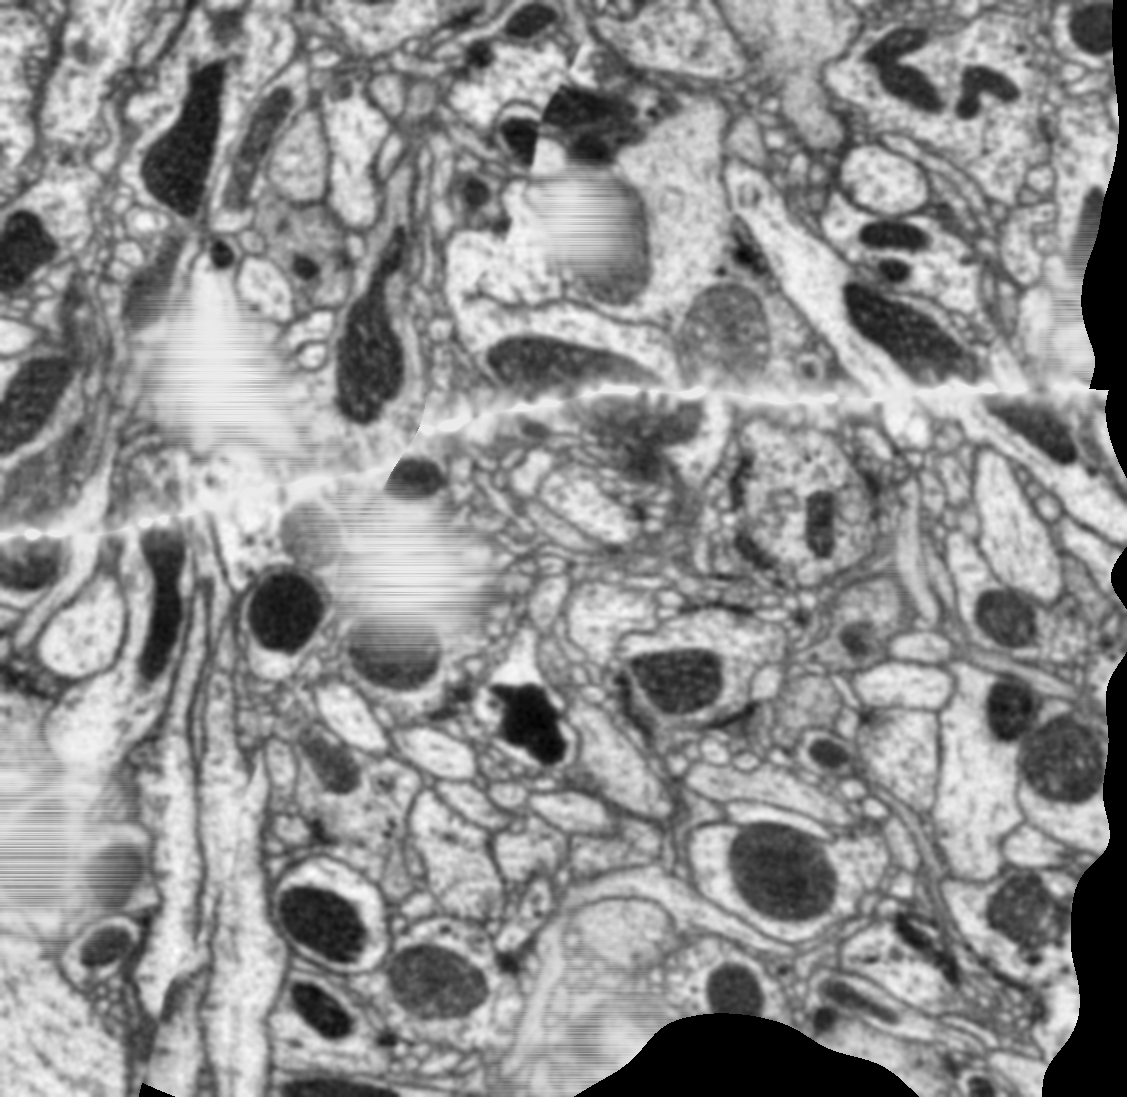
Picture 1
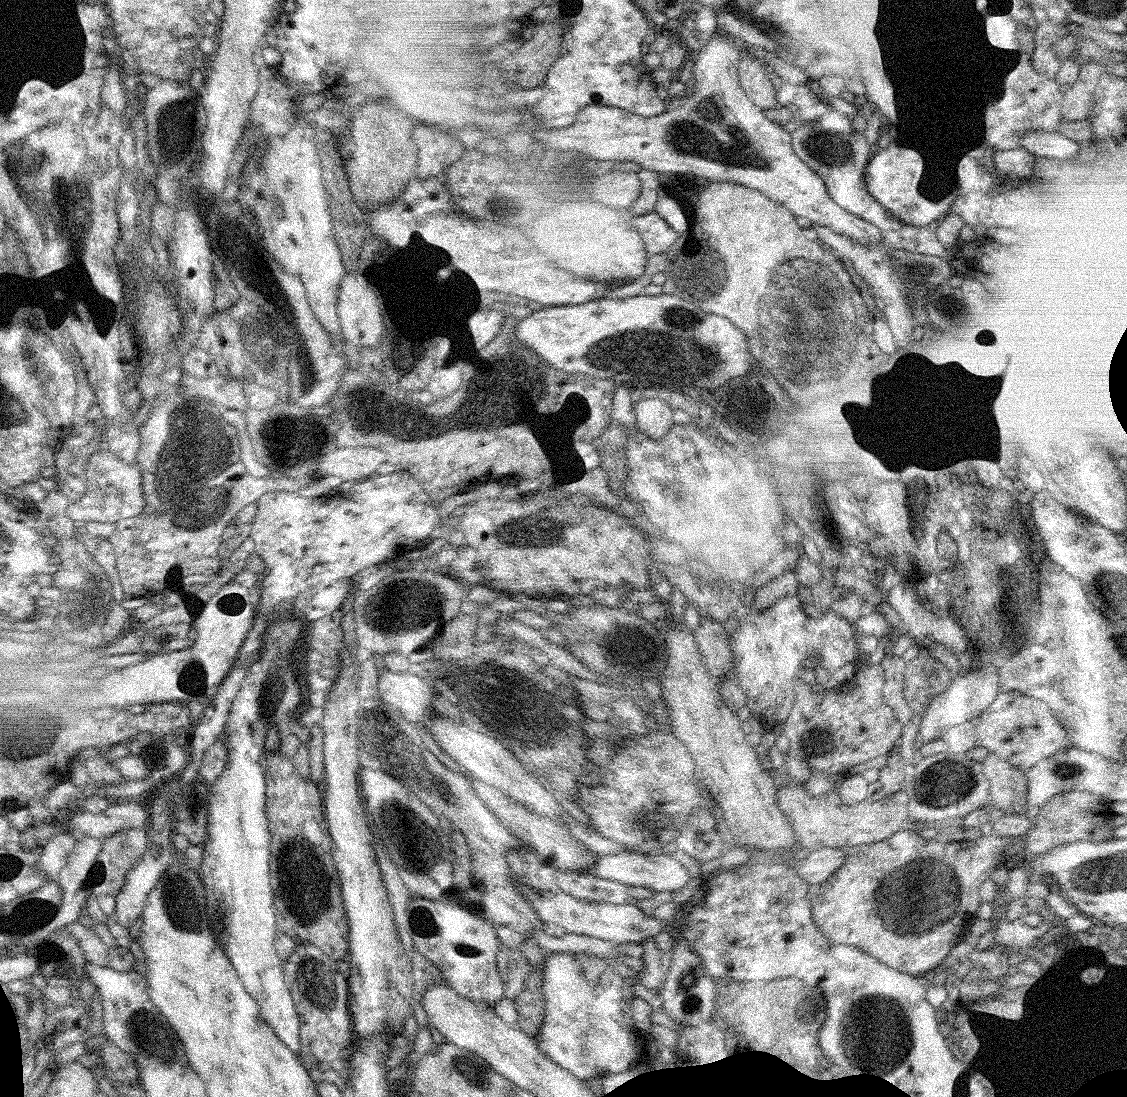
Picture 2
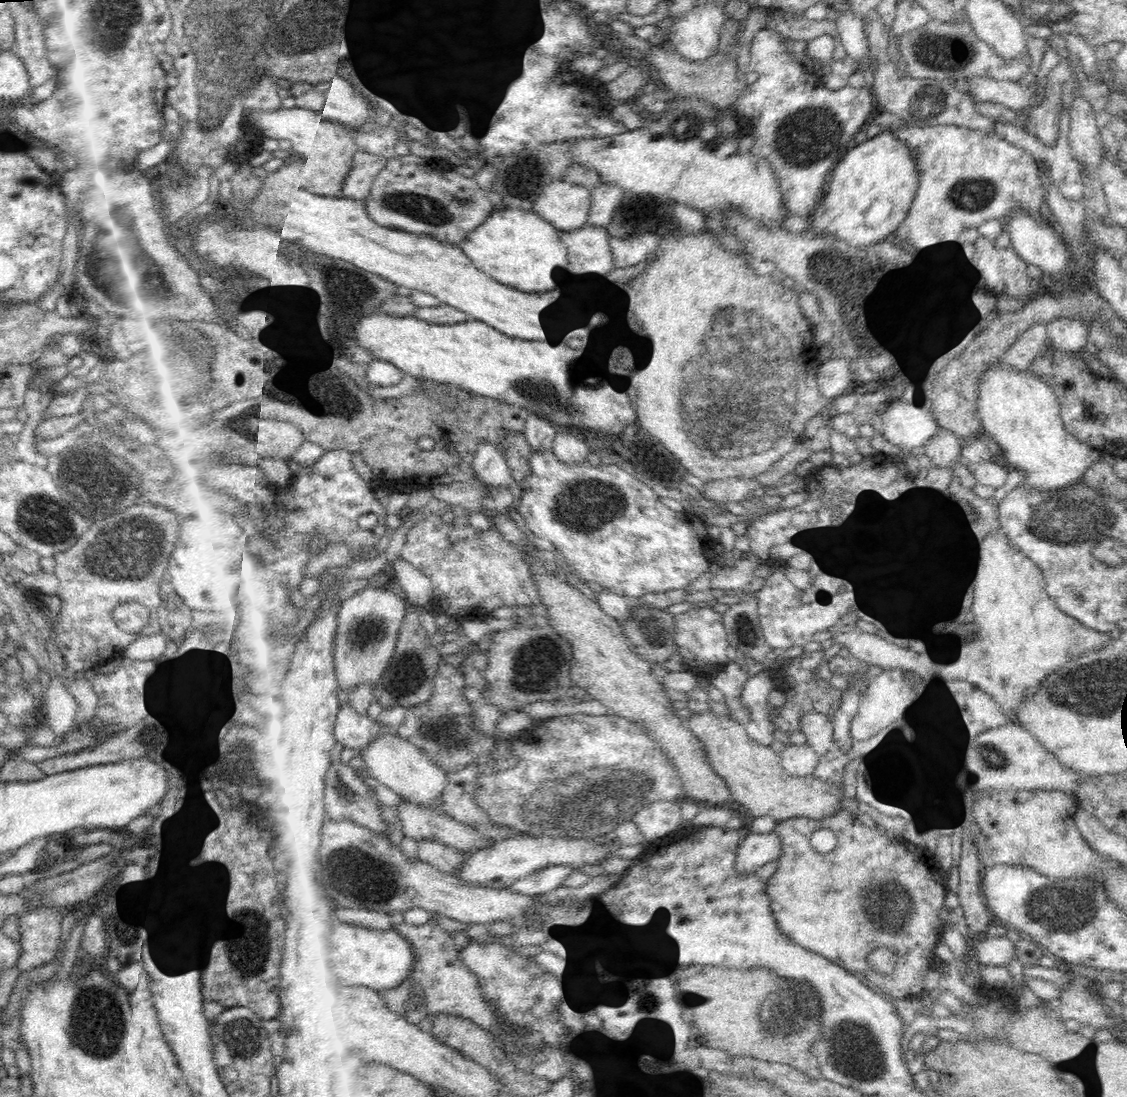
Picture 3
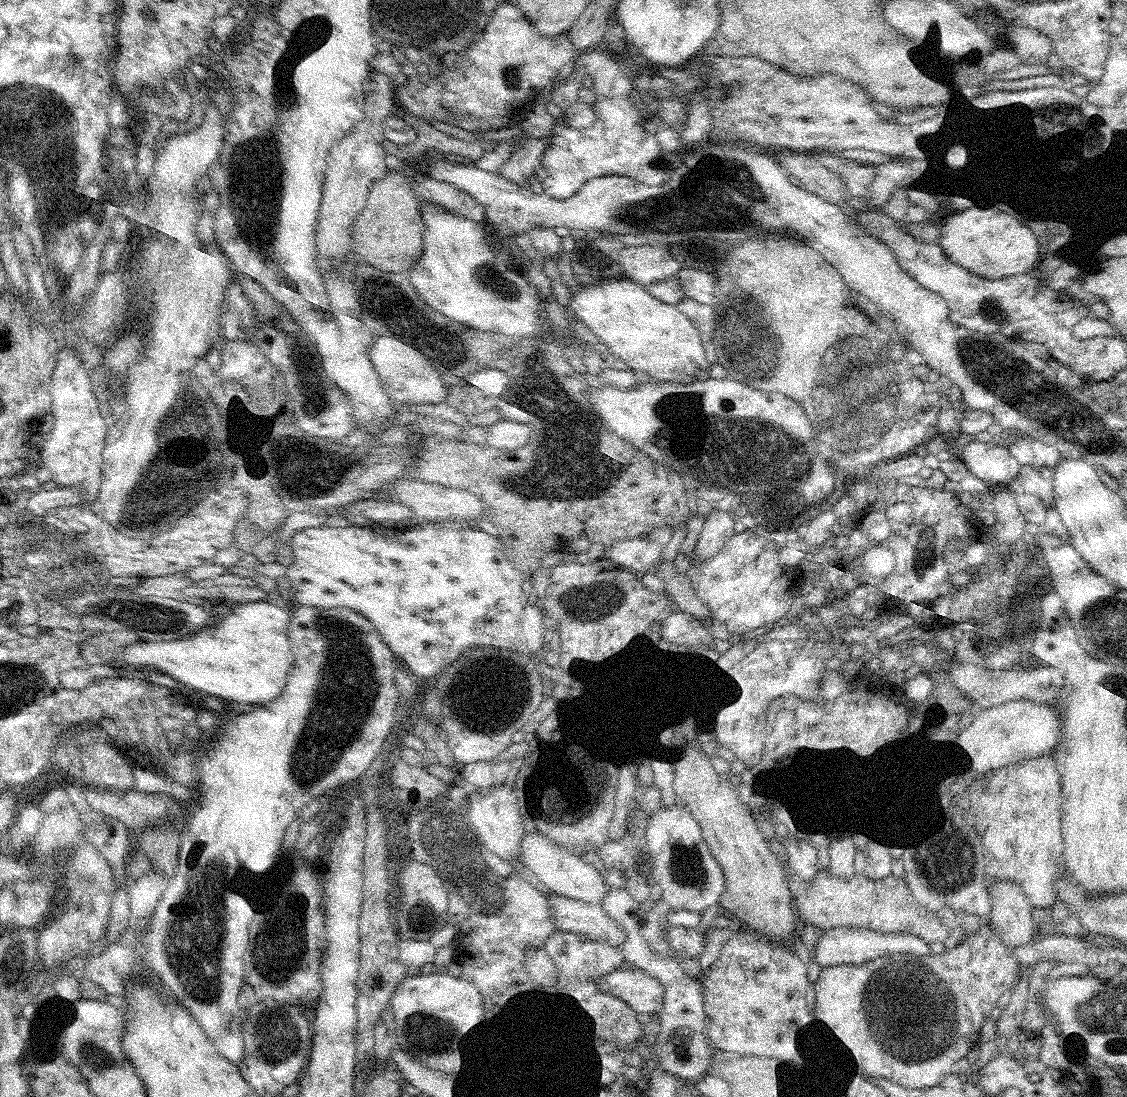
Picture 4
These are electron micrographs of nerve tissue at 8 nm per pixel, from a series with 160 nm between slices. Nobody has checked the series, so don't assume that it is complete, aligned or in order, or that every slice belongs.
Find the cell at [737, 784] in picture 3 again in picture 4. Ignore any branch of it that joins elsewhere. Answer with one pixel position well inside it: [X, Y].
[889, 905]

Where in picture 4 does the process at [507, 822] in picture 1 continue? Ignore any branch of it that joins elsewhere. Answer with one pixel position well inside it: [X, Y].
[592, 921]

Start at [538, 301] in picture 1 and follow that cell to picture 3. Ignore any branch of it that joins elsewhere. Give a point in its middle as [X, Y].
[519, 251]

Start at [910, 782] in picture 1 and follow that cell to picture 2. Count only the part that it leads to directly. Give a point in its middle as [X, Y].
[1022, 730]

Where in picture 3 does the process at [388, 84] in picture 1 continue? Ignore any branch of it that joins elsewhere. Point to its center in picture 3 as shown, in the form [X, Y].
[358, 186]

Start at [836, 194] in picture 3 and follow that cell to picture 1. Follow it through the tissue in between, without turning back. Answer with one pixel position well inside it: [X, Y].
[874, 178]

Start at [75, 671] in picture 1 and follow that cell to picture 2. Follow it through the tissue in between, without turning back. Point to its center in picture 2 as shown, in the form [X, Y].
[224, 623]

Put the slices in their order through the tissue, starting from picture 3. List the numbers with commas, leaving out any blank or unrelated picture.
3, 2, 4, 1

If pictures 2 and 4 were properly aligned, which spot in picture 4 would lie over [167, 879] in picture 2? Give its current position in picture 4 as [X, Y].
[134, 888]

